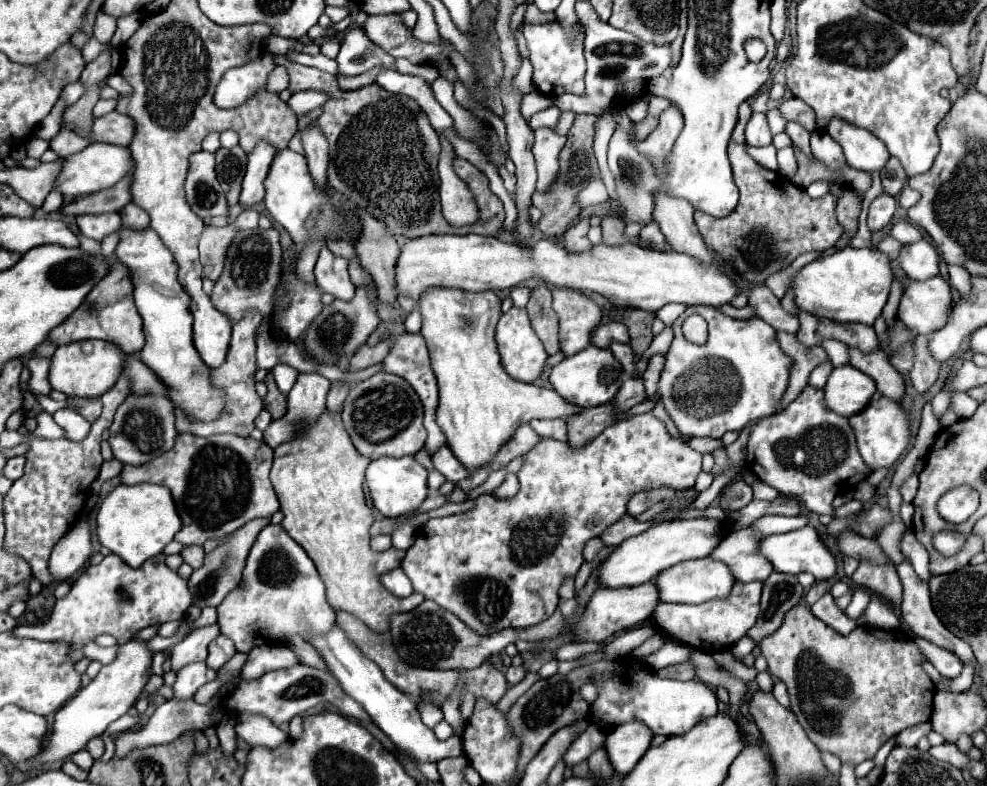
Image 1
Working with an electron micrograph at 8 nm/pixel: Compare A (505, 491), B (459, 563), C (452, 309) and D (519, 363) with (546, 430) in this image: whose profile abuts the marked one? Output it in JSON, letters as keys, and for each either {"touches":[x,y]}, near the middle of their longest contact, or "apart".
{"A":"apart","B":{"touches":[554,438]},"C":{"touches":[548,418]},"D":"apart"}

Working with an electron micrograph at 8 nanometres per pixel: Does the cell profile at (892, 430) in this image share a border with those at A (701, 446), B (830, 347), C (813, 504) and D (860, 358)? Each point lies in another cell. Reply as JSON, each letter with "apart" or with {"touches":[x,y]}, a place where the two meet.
{"A":"apart","B":"apart","C":{"touches":[856,445]},"D":{"touches":[890,397]}}

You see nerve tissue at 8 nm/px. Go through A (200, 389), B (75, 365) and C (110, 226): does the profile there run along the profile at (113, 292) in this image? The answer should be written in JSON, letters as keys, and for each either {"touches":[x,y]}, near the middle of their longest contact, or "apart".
{"A":{"touches":[134,300]},"B":{"touches":[98,339]},"C":"apart"}

